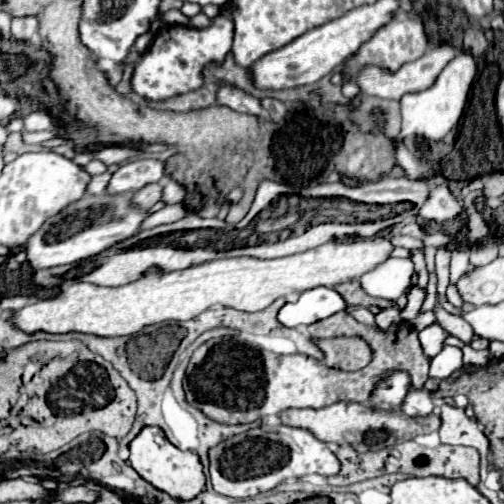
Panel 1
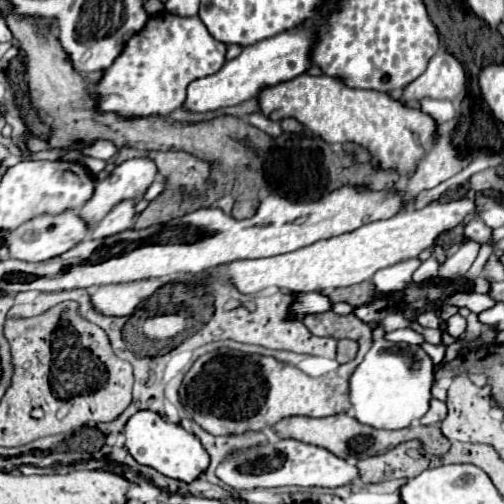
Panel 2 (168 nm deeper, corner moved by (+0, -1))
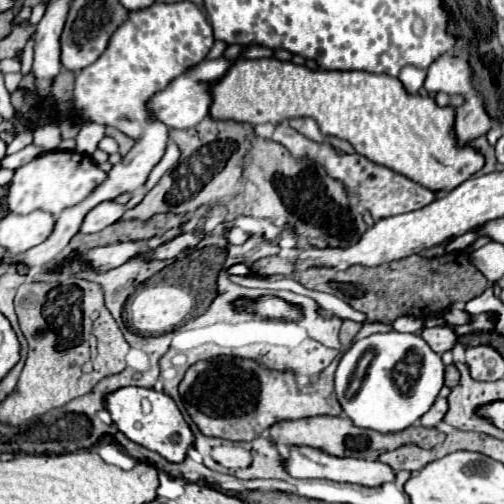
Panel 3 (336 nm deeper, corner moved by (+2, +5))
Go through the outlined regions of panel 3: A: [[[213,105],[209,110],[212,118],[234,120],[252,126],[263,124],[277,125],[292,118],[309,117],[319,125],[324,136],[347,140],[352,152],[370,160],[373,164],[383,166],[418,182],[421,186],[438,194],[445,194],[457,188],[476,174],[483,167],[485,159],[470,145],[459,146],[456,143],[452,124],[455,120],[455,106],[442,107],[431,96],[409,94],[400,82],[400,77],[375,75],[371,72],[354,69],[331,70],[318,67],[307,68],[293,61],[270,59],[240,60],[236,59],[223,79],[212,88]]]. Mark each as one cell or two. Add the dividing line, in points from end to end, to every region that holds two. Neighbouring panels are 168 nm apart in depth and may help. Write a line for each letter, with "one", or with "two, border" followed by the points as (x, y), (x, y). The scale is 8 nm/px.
A: one

